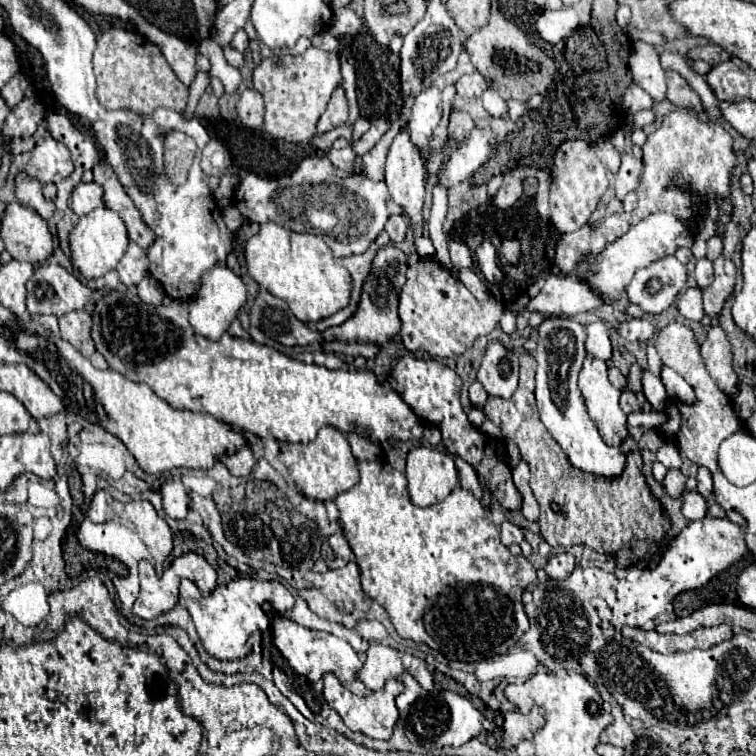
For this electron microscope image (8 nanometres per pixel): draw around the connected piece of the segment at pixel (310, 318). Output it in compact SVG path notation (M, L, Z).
M276 222L260 224L260 232L244 246L244 258L248 274L270 294L282 298L302 322L318 322L348 304L352 278L346 268L334 262L332 250L316 234L300 234Z

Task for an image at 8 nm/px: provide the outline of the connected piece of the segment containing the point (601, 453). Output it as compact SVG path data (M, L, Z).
M554 316L554 318L544 318L544 322L540 324L538 350L536 350L536 362L538 362L536 404L538 404L540 420L544 422L552 438L568 454L568 460L574 468L600 476L620 476L624 468L626 452L638 448L638 444L628 436L618 448L606 446L598 434L596 424L588 416L582 392L578 390L578 374L586 356L584 342L586 342L586 328L576 320L570 322L570 318Z

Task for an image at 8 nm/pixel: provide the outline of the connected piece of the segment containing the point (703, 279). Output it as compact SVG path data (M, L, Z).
M702 258L696 262L696 270L694 270L694 276L696 276L696 282L700 288L706 288L714 282L714 268L712 268L712 262L708 258Z

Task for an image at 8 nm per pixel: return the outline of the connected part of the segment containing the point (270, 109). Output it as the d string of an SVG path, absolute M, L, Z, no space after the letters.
M310 46L300 56L270 56L254 68L252 82L254 88L264 96L264 132L274 140L308 144L334 90L342 84L340 58L338 54L316 46Z

